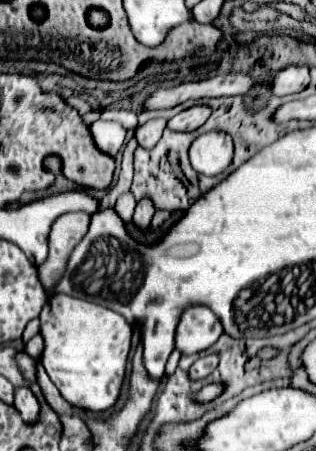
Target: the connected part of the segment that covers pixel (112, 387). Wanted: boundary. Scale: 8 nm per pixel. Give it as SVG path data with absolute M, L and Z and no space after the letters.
M54 294L48 298L44 310L40 312L40 334L44 338L44 352L40 362L66 402L90 412L104 412L118 402L132 344L132 328L124 318L120 318L120 314L88 300L80 300L68 294Z

